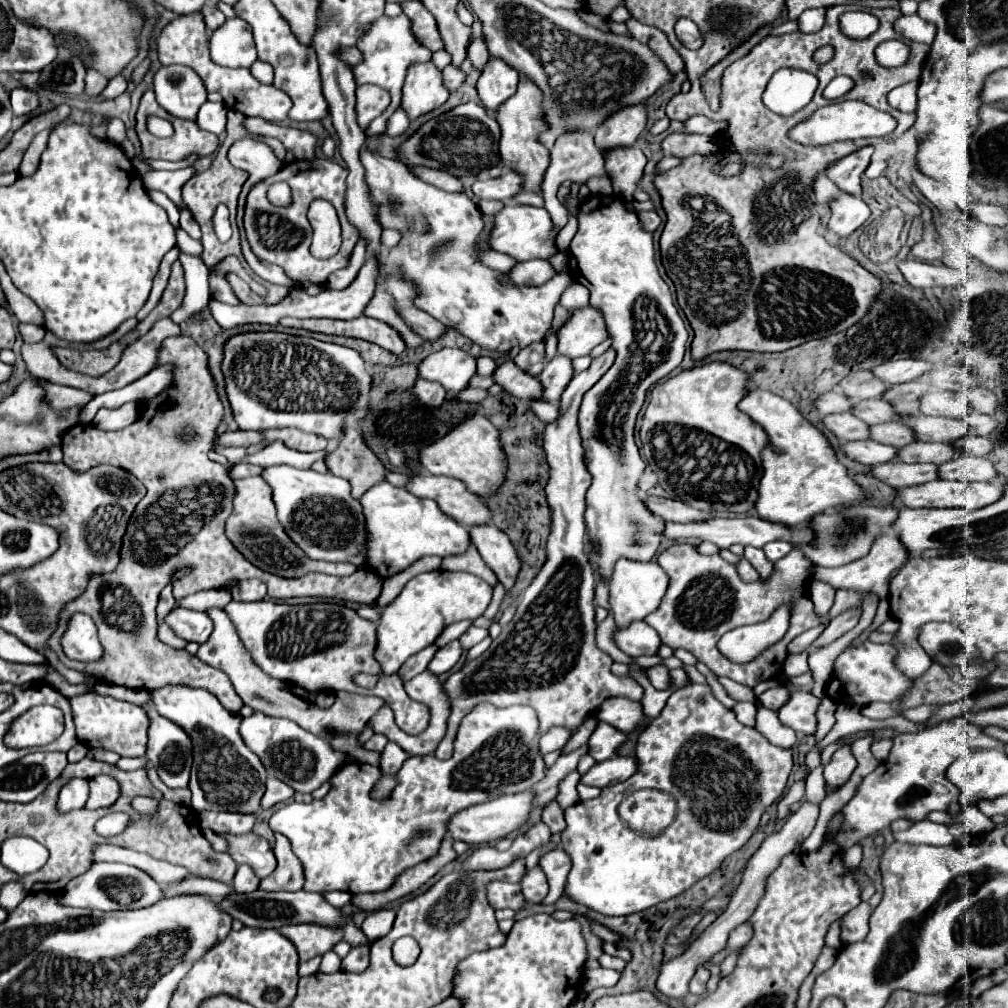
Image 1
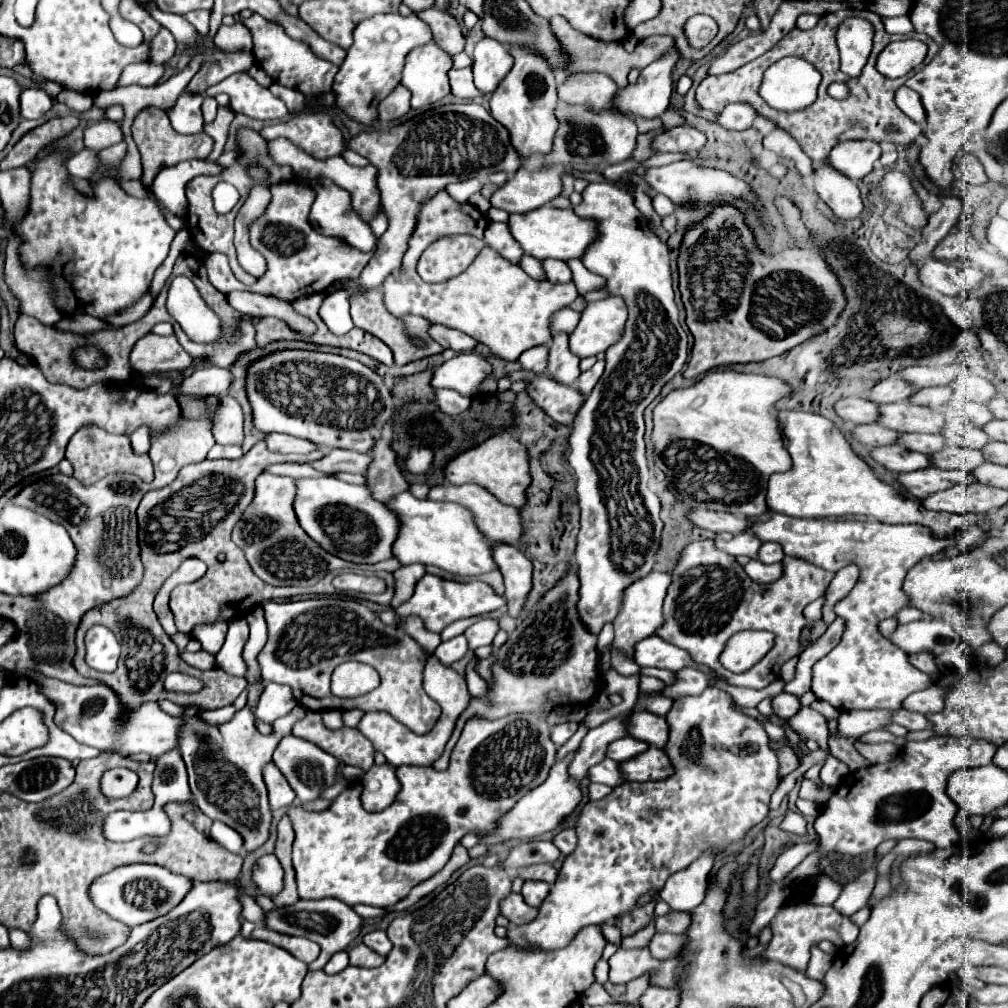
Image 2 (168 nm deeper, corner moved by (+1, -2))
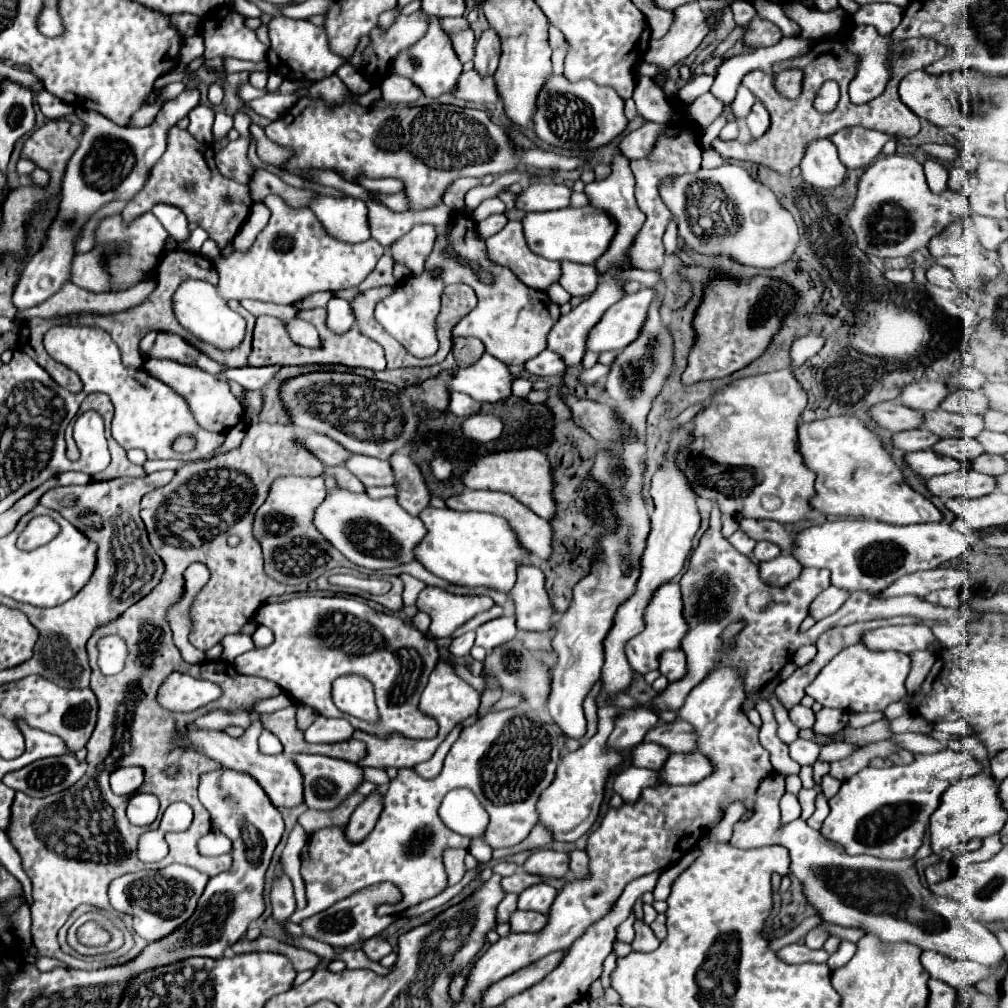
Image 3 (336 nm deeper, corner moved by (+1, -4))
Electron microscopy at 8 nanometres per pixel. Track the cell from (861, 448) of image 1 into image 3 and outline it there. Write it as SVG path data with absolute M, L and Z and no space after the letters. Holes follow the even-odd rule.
M922 450L922 452L908 452L904 456L906 464L920 476L930 478L930 476L938 476L938 474L948 474L948 472L956 472L956 470L964 470L968 468L968 462L958 462L954 458L936 454L932 450Z

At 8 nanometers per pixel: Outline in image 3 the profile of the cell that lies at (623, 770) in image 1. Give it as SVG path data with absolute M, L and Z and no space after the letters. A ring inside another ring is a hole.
M700 752L670 754L668 762L660 768L660 780L666 784L696 784L712 772L712 764Z

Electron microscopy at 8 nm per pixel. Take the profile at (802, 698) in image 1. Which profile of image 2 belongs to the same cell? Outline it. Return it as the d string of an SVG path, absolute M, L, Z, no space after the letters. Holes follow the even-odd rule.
M802 706L800 712L792 718L790 726L802 738L816 740L820 744L820 748L828 752L828 722L826 722L826 718L820 712L812 710L810 706Z

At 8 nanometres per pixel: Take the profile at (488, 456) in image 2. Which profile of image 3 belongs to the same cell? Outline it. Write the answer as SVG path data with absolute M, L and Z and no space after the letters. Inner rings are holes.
M514 448L514 450L490 452L490 454L478 458L462 474L462 482L470 490L498 490L498 492L508 492L518 502L524 502L524 506L528 506L534 514L538 514L544 520L550 520L554 516L550 462L548 462L546 454L542 454L538 448Z

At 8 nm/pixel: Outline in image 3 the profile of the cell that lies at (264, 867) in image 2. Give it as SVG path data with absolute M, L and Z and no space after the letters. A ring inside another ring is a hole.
M280 874L280 876L276 876L272 880L270 902L272 902L272 916L276 918L278 924L282 924L296 910L292 882L290 882L290 878L286 874Z

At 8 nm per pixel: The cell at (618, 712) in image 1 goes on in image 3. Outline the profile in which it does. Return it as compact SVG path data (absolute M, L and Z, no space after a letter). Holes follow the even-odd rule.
M672 722L672 724L658 724L656 728L648 730L644 736L646 742L656 742L670 752L692 752L696 748L692 726L688 722Z

